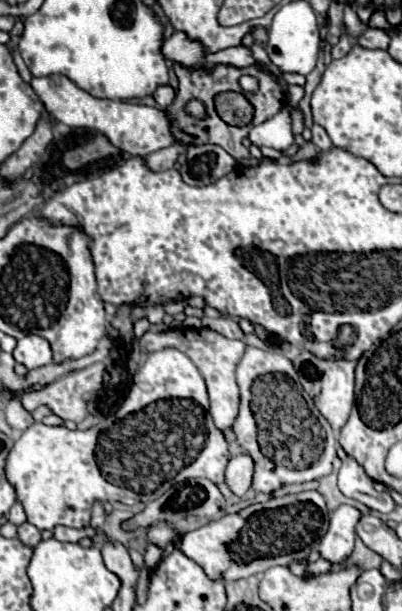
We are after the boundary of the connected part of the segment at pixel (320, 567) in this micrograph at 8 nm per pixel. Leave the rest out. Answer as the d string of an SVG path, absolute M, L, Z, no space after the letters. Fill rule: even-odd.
M317 559L315 563L309 563L307 569L305 569L305 577L315 577L315 575L321 575L321 573L327 573L331 569L331 563L325 563L325 559Z

